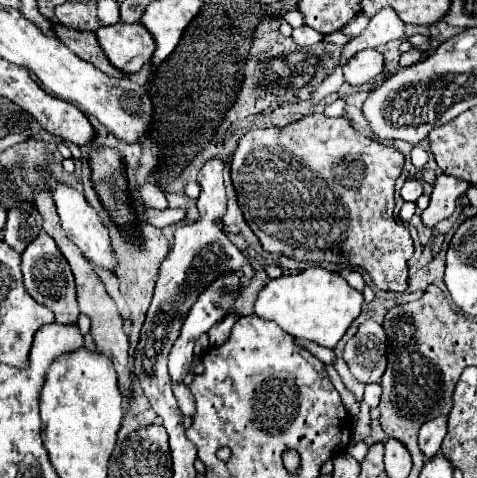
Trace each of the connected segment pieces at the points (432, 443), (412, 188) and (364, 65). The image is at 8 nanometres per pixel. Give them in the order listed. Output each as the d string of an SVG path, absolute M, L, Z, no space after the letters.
M436 417L426 421L420 427L420 449L426 457L434 457L440 451L442 439L446 437L446 429L448 429L448 417Z
M408 179L402 187L402 199L404 201L416 201L420 195L422 195L422 185L418 179Z
M376 49L358 51L352 59L348 59L342 65L344 79L356 87L376 79L382 73L382 69L384 69L384 57Z

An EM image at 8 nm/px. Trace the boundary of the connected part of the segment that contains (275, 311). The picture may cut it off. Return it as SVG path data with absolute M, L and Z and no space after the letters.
M304 269L296 275L282 275L268 281L260 291L254 313L262 319L276 321L292 337L302 337L314 341L322 347L334 349L334 345L348 331L350 323L360 315L364 295L352 289L344 277L328 269Z

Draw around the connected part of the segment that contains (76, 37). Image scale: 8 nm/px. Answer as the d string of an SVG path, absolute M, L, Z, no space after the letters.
M56 25L54 27L58 39L68 47L72 49L72 53L76 53L80 59L92 63L94 67L102 69L106 75L112 75L112 77L128 77L124 75L124 71L116 69L108 57L104 57L104 51L100 49L100 43L96 39L96 33L86 33L86 31L74 31L74 29L66 29L64 25Z

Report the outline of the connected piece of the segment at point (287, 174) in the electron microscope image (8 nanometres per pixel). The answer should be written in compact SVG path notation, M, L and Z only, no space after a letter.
M316 113L286 127L252 129L242 135L232 155L230 175L244 219L260 239L264 251L308 263L328 261L334 265L362 267L378 289L404 291L408 287L408 259L414 253L414 243L408 229L398 225L392 215L394 183L402 173L402 165L404 155L400 151L360 135L348 119L330 119L324 113Z

